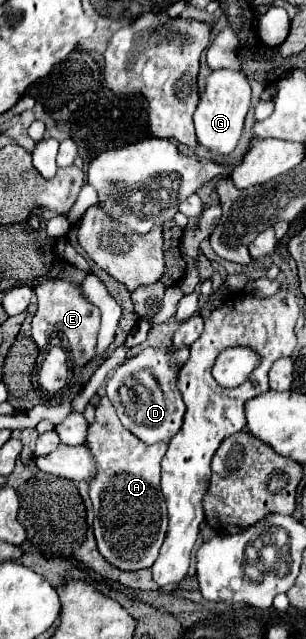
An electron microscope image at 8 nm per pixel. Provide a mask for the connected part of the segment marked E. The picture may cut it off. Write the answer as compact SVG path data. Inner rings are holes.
M43 281L35 287L37 295L37 313L31 321L31 337L35 339L39 349L47 349L51 343L61 341L57 345L63 345L67 353L71 355L75 365L85 365L93 359L93 349L97 343L97 331L101 323L101 311L93 303L89 303L81 289L69 281Z

